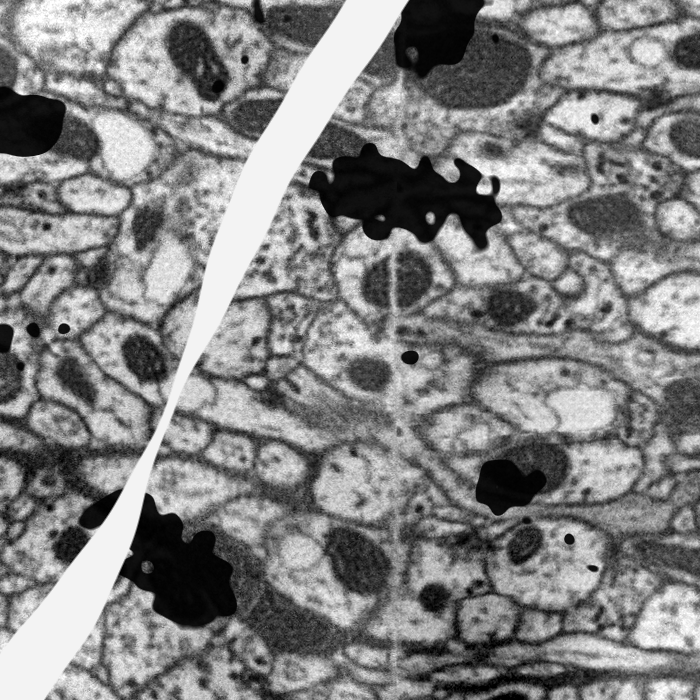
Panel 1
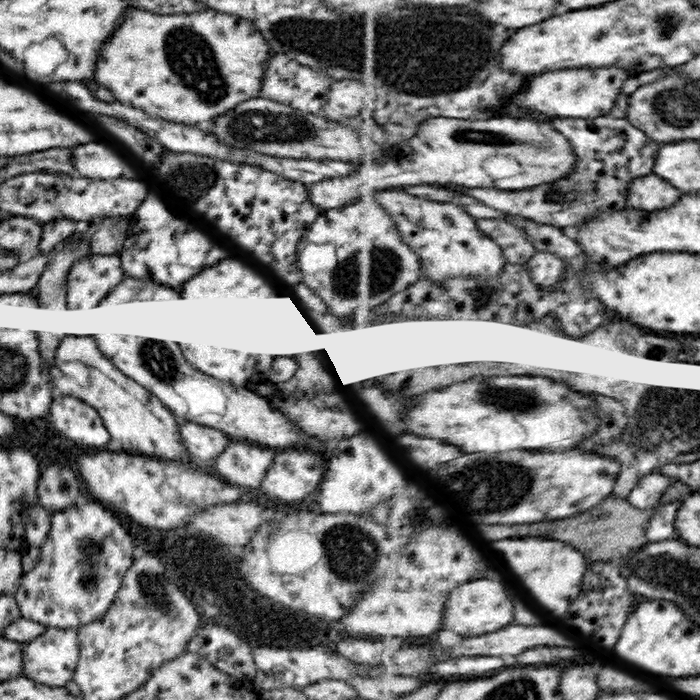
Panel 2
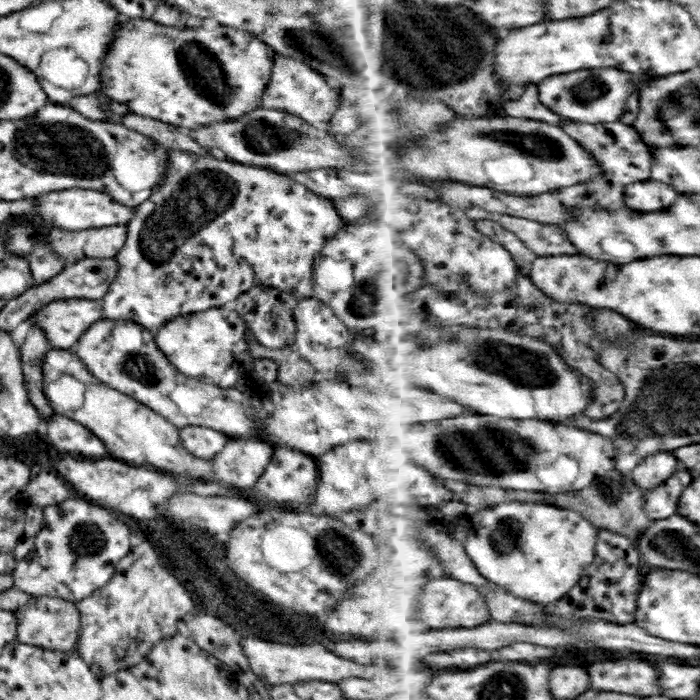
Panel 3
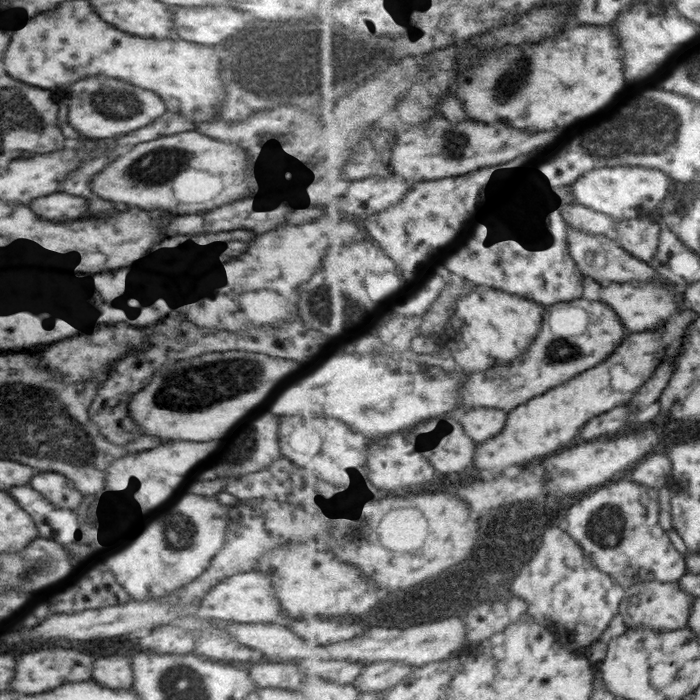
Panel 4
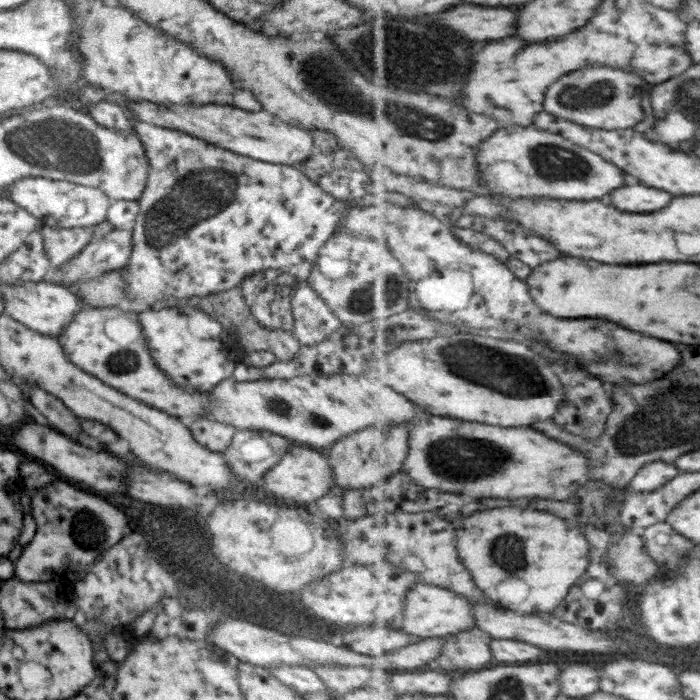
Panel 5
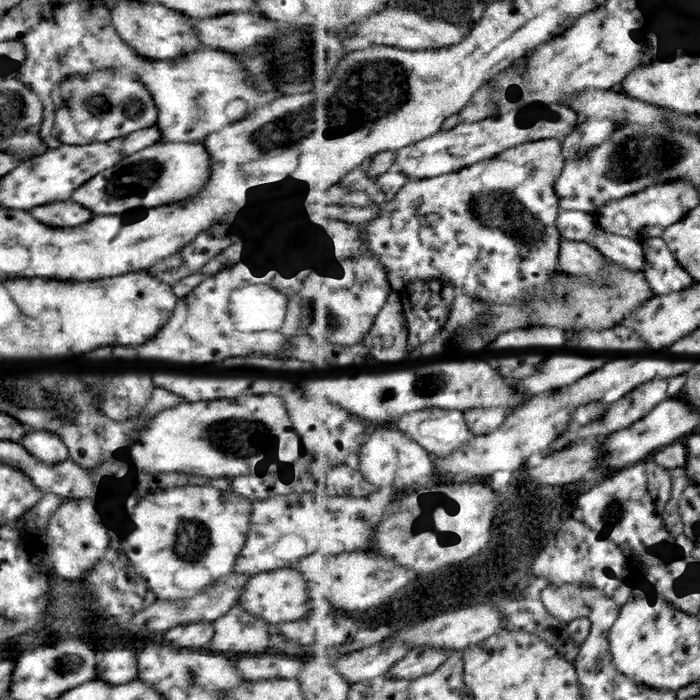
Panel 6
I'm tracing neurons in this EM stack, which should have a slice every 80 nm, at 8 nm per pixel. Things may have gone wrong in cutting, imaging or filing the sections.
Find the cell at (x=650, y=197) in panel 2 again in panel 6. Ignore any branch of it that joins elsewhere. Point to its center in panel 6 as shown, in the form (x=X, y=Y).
(x=67, y=214)

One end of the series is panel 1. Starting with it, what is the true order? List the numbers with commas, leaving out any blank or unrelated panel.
1, 2, 3, 4, 5, 6

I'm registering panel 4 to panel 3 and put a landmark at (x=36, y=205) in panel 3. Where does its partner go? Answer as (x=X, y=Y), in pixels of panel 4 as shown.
(x=654, y=185)

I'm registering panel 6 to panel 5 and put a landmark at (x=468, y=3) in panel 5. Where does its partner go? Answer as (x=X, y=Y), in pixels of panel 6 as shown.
(x=231, y=9)

